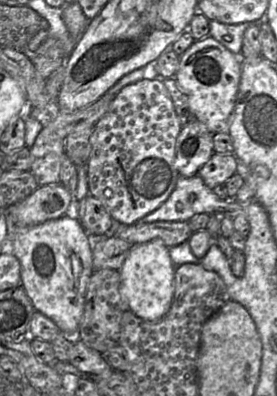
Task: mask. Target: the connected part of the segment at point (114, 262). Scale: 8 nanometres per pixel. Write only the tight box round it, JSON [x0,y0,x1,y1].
[89,236,135,272]

